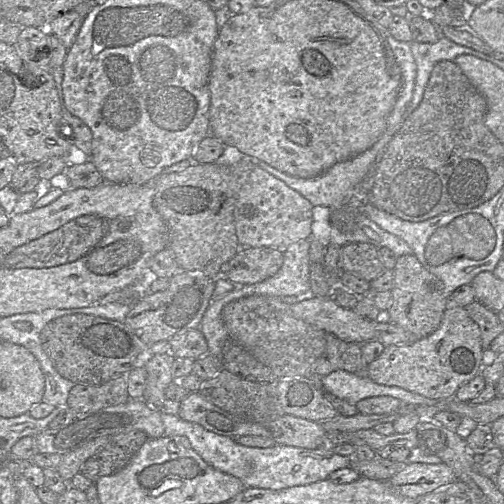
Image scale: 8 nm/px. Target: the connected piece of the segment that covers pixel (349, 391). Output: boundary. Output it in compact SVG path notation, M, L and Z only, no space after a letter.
M337 369L322 377L321 381L324 392L353 405L368 397L390 396L400 400L403 404L424 406L430 412L446 410L442 409L442 405L437 405L437 399L430 399L396 386L377 384L365 374Z

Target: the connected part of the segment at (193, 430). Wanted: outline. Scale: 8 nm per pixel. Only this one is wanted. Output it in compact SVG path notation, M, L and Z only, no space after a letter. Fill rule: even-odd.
M161 413L164 425L164 436L185 436L191 448L209 465L217 470L230 474L242 481L246 488L261 488L270 490L282 490L294 486L303 486L325 480L330 473L351 466L351 457L342 456L332 451L330 447L306 449L287 445L276 444L269 448L247 447L238 444L234 438L222 436L208 431L199 424L182 420L178 415Z

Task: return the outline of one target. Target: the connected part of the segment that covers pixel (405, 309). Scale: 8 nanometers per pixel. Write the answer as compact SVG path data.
M413 254L396 259L393 270L391 305L383 318L410 332L416 338L424 338L440 325L444 311L449 305L443 282L426 270Z

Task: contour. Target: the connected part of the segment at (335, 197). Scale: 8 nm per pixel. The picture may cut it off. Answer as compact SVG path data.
M361 154L356 155L345 161L336 163L327 171L314 178L294 177L292 175L288 175L284 172L281 172L273 168L266 162L256 157L249 155L249 159L255 164L259 165L261 169L268 172L277 179L281 180L288 187L298 192L305 199L307 199L313 206L326 206L329 207L330 209L335 209L337 207L340 207L346 201L346 199L350 196L350 193L353 190L353 188L363 180L363 178L368 174L372 166L377 162L376 155L374 159L371 162L367 162L366 165L362 165L361 163L352 163L352 161L357 159L360 155Z

